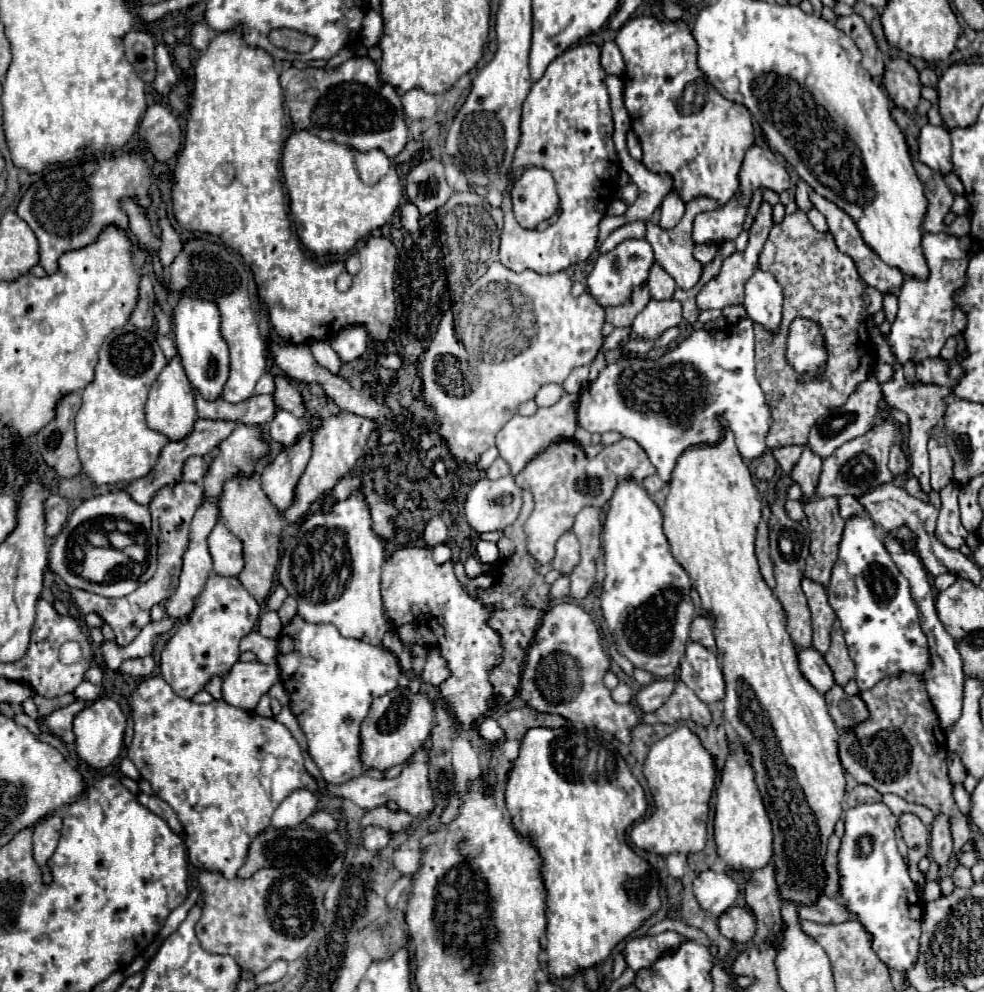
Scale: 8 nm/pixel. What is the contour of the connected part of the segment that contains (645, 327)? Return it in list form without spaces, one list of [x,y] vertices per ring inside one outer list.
[[[650,299],[646,307],[638,313],[638,317],[632,323],[632,331],[638,337],[652,339],[662,335],[666,329],[678,325],[682,321],[682,305],[676,299],[666,301],[654,301]]]

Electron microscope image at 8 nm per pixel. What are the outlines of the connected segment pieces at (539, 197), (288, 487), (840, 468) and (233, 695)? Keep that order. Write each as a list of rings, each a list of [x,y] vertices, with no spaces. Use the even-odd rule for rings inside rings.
[[[522,169],[522,173],[504,179],[510,183],[512,207],[518,223],[534,229],[546,221],[558,207],[558,193],[548,169]]]
[[[308,417],[308,429],[302,433],[302,437],[298,437],[294,445],[284,447],[260,475],[264,493],[270,497],[270,501],[280,513],[292,503],[294,487],[312,453],[312,437],[314,429],[318,429],[318,421],[322,421],[322,417]]]
[[[882,421],[880,425],[874,425],[870,433],[850,439],[846,445],[838,447],[834,455],[824,459],[816,493],[860,497],[880,483],[890,483],[894,475],[888,469],[888,453],[890,453],[890,447],[894,443],[902,443],[902,439],[904,439],[904,433],[892,421]]]
[[[236,661],[222,681],[222,699],[238,709],[254,711],[258,699],[278,681],[278,667]]]

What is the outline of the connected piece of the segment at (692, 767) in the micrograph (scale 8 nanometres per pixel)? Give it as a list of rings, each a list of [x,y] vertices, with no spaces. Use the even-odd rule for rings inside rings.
[[[680,725],[668,737],[656,741],[644,761],[644,777],[654,799],[654,811],[638,821],[630,831],[630,841],[656,855],[698,853],[706,845],[708,801],[714,789],[714,761],[702,747],[700,739]]]

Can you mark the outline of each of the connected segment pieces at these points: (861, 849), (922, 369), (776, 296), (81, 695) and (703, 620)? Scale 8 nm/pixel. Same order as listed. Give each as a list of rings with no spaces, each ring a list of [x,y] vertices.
[[[866,803],[858,805],[854,809],[848,809],[846,813],[846,829],[844,837],[840,839],[840,851],[838,851],[838,885],[840,885],[840,897],[846,905],[846,909],[858,917],[862,927],[872,935],[872,949],[878,953],[878,957],[898,971],[906,971],[914,965],[918,957],[918,939],[920,939],[920,917],[910,915],[910,907],[918,903],[918,889],[908,877],[908,867],[904,863],[904,857],[898,851],[896,845],[896,817],[884,803]]]
[[[940,357],[926,359],[916,365],[916,381],[922,381],[926,385],[948,385],[948,361],[942,361]]]
[[[756,269],[746,281],[746,313],[754,323],[760,323],[772,335],[778,335],[780,329],[782,299],[782,285],[778,285],[772,273]]]
[[[84,680],[75,690],[74,696],[76,699],[82,699],[83,701],[90,702],[95,701],[102,691],[102,687],[94,685]]]
[[[704,613],[704,615],[694,617],[692,627],[690,627],[690,639],[702,643],[706,649],[720,655],[718,647],[716,647],[716,639],[714,639],[714,619],[710,615]]]

